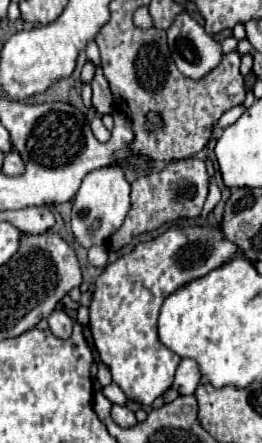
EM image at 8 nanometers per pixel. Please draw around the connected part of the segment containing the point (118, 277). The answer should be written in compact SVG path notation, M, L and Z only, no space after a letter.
M171 227L157 239L139 243L129 255L123 255L115 263L107 265L107 269L99 275L95 283L95 291L93 291L93 301L89 305L89 311L91 311L89 327L93 333L93 343L99 353L99 359L111 369L113 383L117 383L131 401L137 401L141 405L151 405L159 395L163 395L173 385L173 375L181 361L181 357L173 353L171 349L167 349L157 337L157 319L159 319L163 301L185 283L221 267L235 253L237 253L237 245L223 239L223 233L219 231L219 227L213 227L213 229L211 227L189 227L189 229Z

